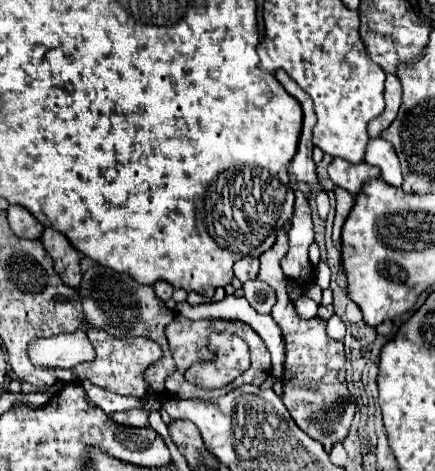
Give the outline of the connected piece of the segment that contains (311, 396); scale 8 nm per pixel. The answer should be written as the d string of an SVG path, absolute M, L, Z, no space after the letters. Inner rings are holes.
M282 228L274 246L260 256L260 270L257 276L258 280L267 281L276 290L276 298L278 298L278 302L272 308L272 318L282 328L282 338L286 348L282 402L292 414L298 428L304 430L310 438L320 440L324 450L330 452L336 442L342 442L348 436L350 422L354 418L354 404L344 384L344 376L346 376L344 344L332 340L326 334L326 320L318 316L304 320L296 314L294 302L286 294L286 276L282 274L280 268L280 260L286 256L286 252L288 252L288 234Z

